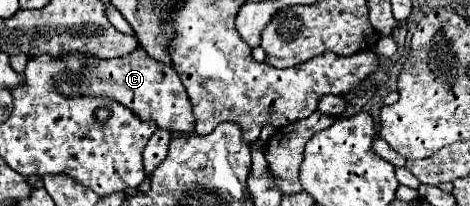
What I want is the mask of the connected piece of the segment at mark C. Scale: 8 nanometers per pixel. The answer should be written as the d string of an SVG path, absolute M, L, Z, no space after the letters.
M137 49L131 55L119 57L119 59L103 59L97 61L93 73L85 73L85 77L75 83L75 77L67 77L59 89L67 95L111 95L121 105L129 107L137 117L143 121L155 121L159 129L177 131L177 133L193 133L195 129L195 117L191 113L191 101L187 97L187 91L179 79L179 73L163 65L147 55L145 49Z

